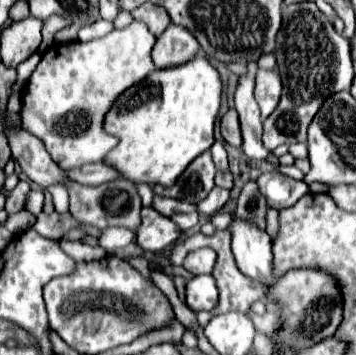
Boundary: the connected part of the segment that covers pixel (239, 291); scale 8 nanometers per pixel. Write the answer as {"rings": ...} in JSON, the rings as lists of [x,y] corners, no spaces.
{"rings":[[[228,229],[217,230],[214,235],[206,237],[202,233],[196,233],[192,237],[188,237],[180,247],[210,247],[216,251],[216,265],[212,269],[212,277],[216,279],[216,287],[218,287],[218,293],[220,293],[220,303],[218,307],[212,311],[214,315],[218,313],[230,313],[230,311],[242,311],[242,313],[248,313],[250,311],[250,305],[254,301],[262,300],[264,293],[266,293],[266,287],[260,285],[260,283],[254,283],[250,277],[246,277],[236,265],[234,261],[234,255],[232,255],[232,250],[230,248],[231,235]]]}

